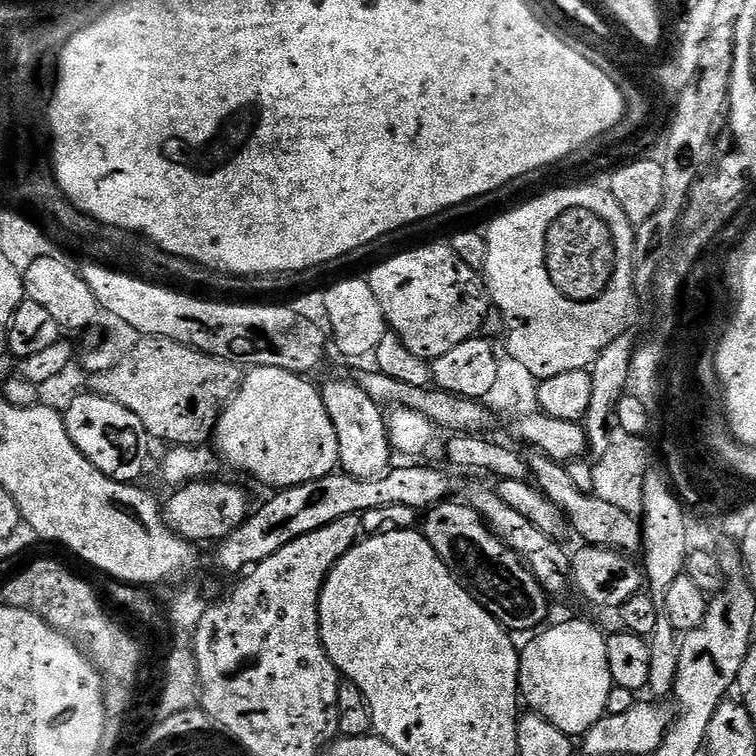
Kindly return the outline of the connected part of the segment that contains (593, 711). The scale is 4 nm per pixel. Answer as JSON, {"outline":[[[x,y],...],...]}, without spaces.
{"outline":[[[564,620],[553,628],[547,628],[537,631],[531,637],[533,640],[525,648],[523,645],[520,652],[520,695],[523,703],[531,711],[546,718],[546,722],[558,726],[558,730],[562,730],[567,736],[580,738],[608,711],[610,690],[614,685],[610,662],[606,662],[606,636],[588,620]]]}

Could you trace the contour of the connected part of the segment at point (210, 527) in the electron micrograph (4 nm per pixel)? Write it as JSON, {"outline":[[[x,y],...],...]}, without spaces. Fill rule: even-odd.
{"outline":[[[201,478],[179,485],[176,492],[162,504],[164,520],[183,540],[201,542],[225,540],[250,515],[248,496],[236,484],[219,484],[216,480]]]}

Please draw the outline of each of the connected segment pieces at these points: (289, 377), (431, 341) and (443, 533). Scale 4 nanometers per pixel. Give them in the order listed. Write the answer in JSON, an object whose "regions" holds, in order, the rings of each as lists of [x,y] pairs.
{"regions":[[[[257,367],[249,372],[252,373],[249,376],[247,373],[241,379],[240,389],[216,423],[214,444],[220,447],[220,452],[228,459],[229,466],[253,476],[260,484],[269,484],[272,490],[314,482],[337,471],[340,463],[338,434],[334,430],[334,422],[330,422],[330,414],[326,414],[321,389],[317,385],[315,388],[308,381],[311,379],[305,378],[299,372]]],[[[447,243],[412,248],[387,260],[371,269],[366,279],[382,306],[389,329],[398,333],[414,354],[434,361],[481,331],[490,309],[485,281]]],[[[445,502],[427,509],[422,520],[425,538],[452,571],[464,589],[509,633],[539,629],[548,616],[550,597],[534,574],[501,540],[488,529],[484,519],[471,506]]]]}

